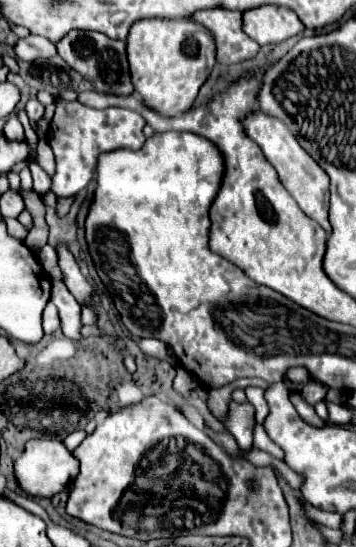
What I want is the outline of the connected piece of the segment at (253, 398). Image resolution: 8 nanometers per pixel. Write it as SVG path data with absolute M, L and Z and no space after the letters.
M246 388L244 390L246 396L248 396L248 402L254 406L256 410L256 422L262 424L262 420L266 418L268 414L268 408L266 408L266 400L264 400L264 388Z

